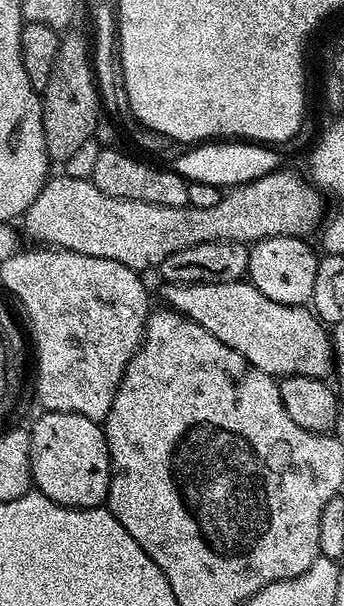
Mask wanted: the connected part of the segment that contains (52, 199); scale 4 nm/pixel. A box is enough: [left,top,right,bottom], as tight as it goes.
[22,170,325,273]

